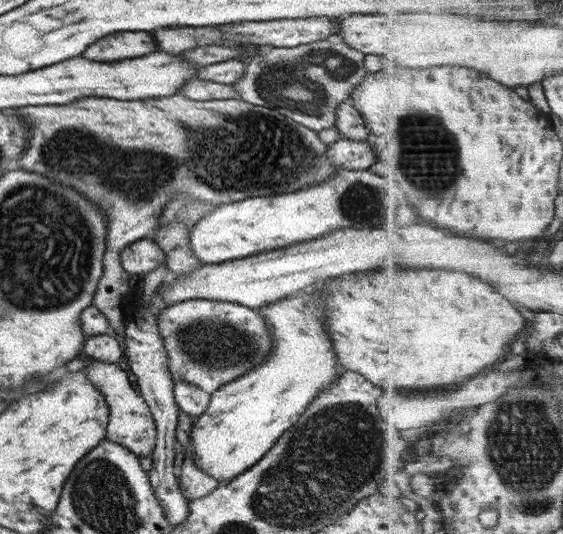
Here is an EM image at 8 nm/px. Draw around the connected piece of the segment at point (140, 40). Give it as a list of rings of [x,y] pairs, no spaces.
[[[115,32],[93,42],[85,48],[81,56],[95,61],[125,60],[157,51],[156,46],[153,37],[147,32]]]

